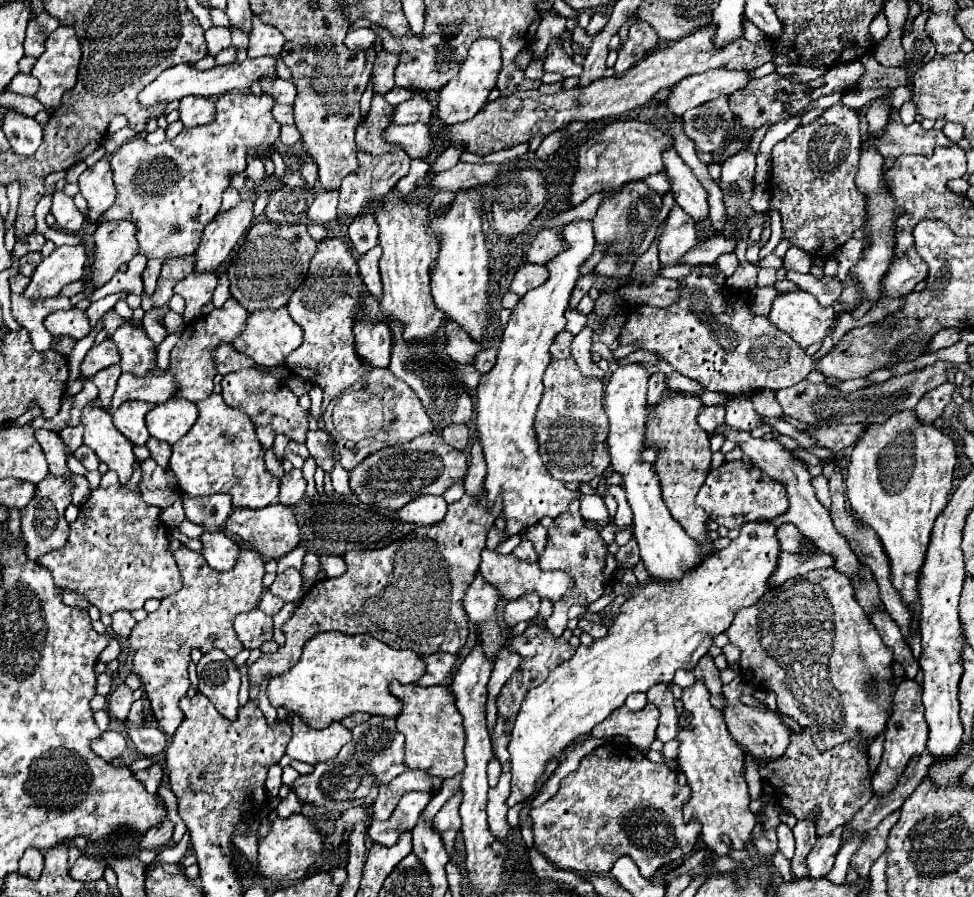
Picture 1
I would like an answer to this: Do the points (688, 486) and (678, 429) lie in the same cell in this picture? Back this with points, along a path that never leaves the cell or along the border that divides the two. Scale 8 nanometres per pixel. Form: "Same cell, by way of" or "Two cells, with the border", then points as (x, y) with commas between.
Same cell, by way of (685, 471)

